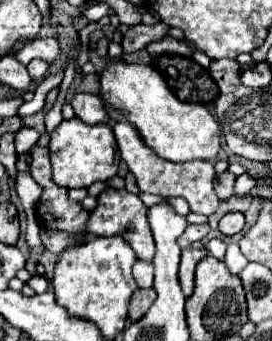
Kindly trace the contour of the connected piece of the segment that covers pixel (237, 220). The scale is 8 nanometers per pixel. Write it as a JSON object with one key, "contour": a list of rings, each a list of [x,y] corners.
{"contour":[[[227,213],[221,221],[219,221],[219,231],[223,235],[235,235],[245,227],[245,215],[243,213]]]}

